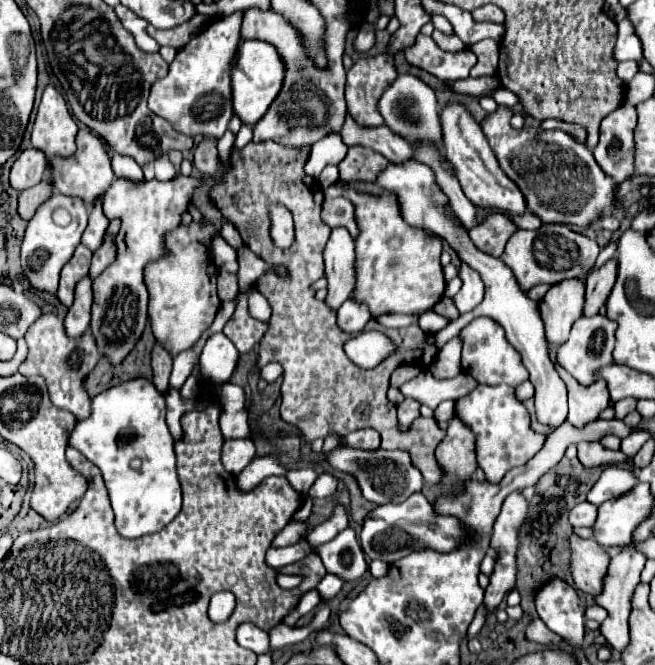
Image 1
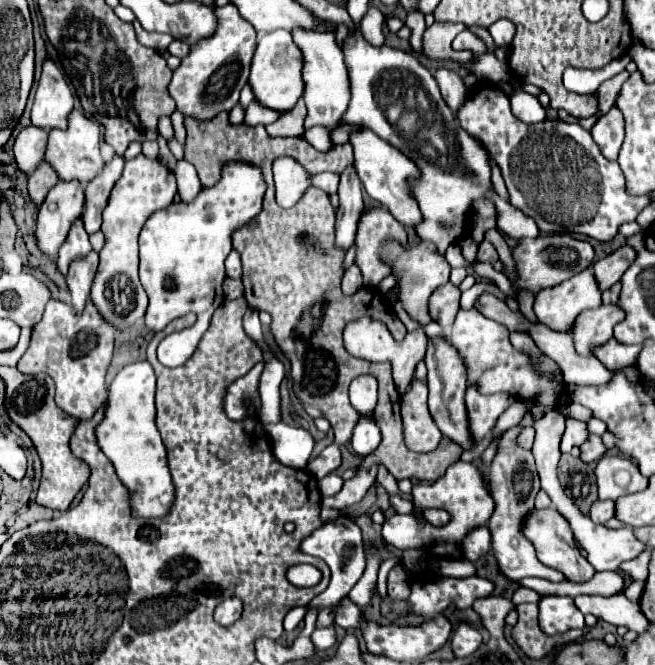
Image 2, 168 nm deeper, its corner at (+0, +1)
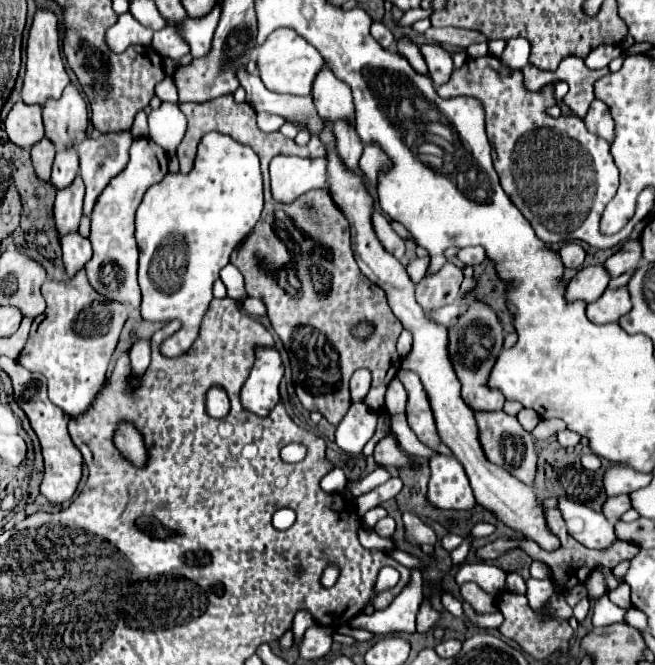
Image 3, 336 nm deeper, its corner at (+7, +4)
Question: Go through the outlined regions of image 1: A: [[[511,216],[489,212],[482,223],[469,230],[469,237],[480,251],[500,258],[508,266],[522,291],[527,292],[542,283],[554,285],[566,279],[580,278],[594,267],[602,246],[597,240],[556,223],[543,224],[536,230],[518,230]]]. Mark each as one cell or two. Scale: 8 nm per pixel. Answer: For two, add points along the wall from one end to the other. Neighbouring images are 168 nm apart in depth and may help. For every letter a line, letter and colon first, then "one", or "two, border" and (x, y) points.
A: two, border (519, 230), (505, 242), (504, 250), (500, 257)

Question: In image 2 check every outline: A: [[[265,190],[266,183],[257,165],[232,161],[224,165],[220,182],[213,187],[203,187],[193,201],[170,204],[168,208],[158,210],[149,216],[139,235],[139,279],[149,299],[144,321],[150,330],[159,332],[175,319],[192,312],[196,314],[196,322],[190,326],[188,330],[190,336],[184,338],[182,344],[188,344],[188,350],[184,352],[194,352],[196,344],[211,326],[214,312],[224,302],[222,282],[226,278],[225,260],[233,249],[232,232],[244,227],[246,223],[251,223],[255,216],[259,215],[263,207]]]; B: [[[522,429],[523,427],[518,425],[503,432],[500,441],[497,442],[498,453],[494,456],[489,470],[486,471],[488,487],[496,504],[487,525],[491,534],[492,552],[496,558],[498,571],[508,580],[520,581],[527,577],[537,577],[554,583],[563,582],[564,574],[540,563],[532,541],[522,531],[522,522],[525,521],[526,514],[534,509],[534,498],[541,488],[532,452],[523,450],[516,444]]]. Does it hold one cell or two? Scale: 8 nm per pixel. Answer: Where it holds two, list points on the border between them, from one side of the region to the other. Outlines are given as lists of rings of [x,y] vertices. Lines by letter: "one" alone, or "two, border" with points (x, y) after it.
A: one
B: one

